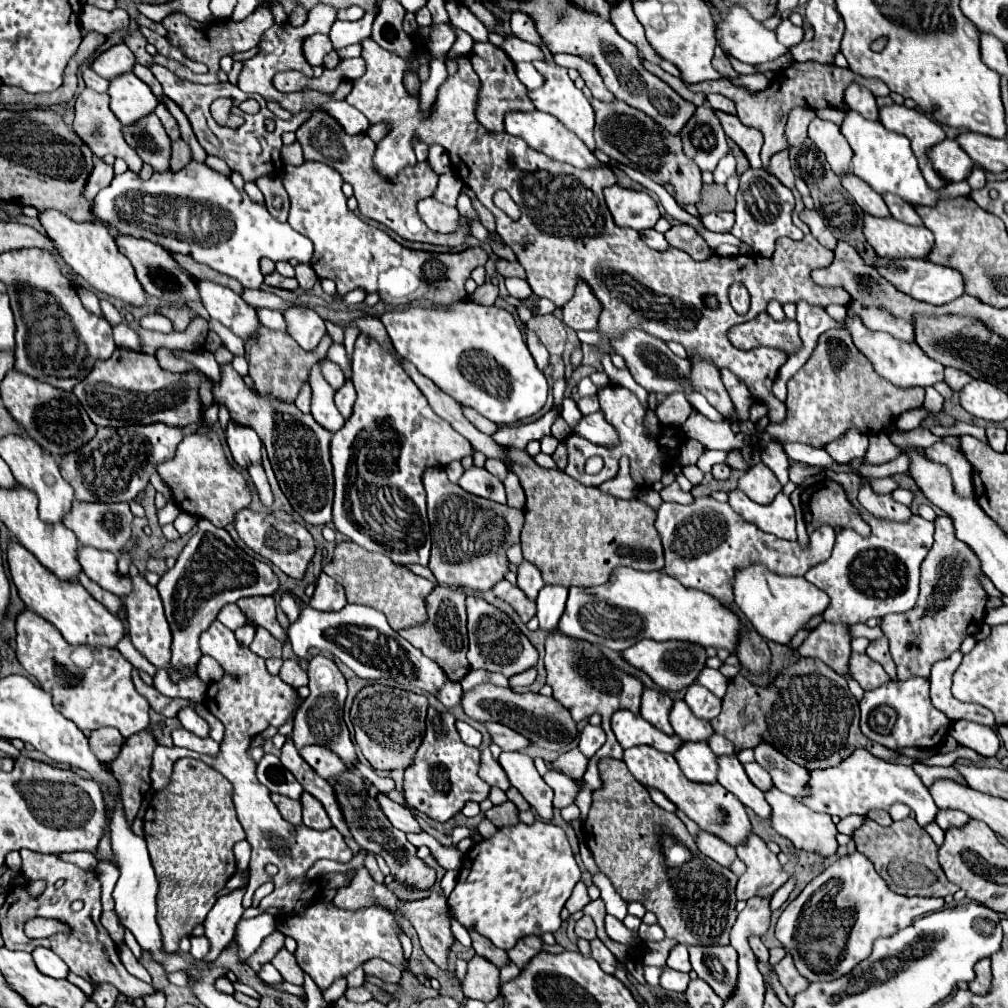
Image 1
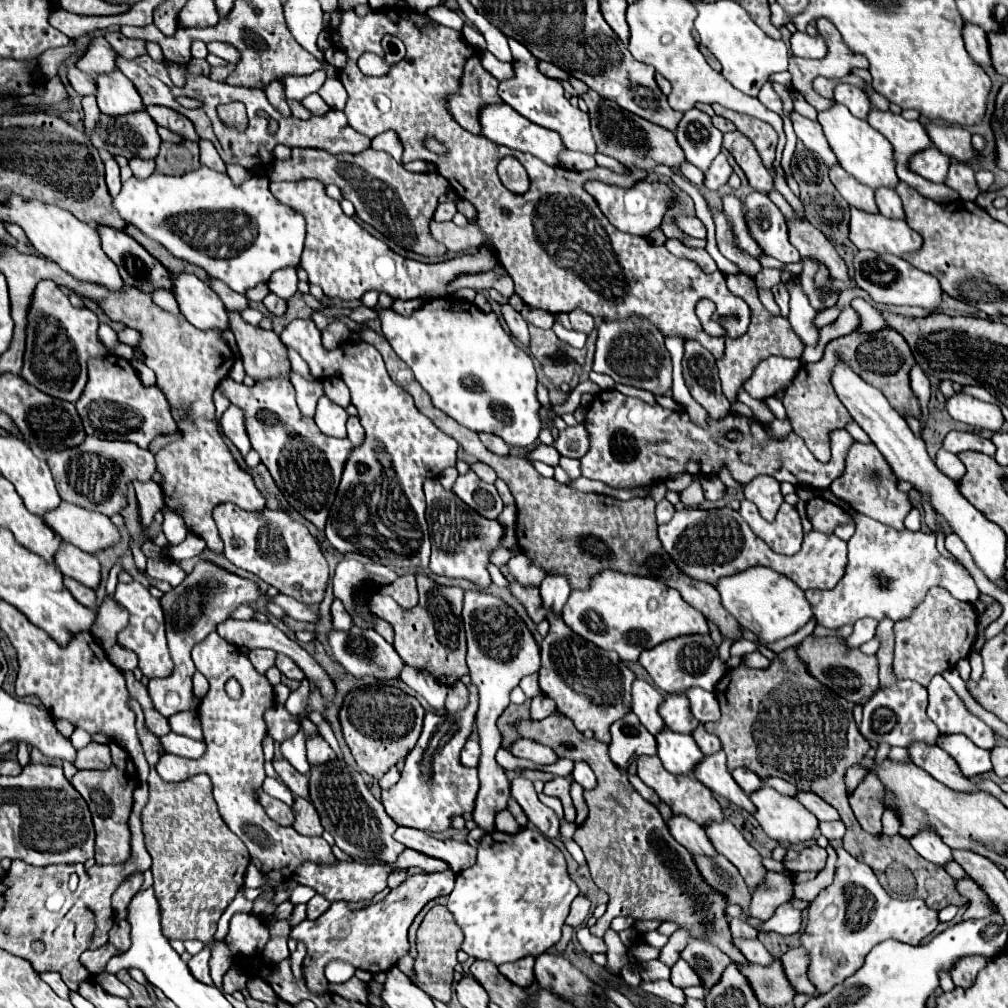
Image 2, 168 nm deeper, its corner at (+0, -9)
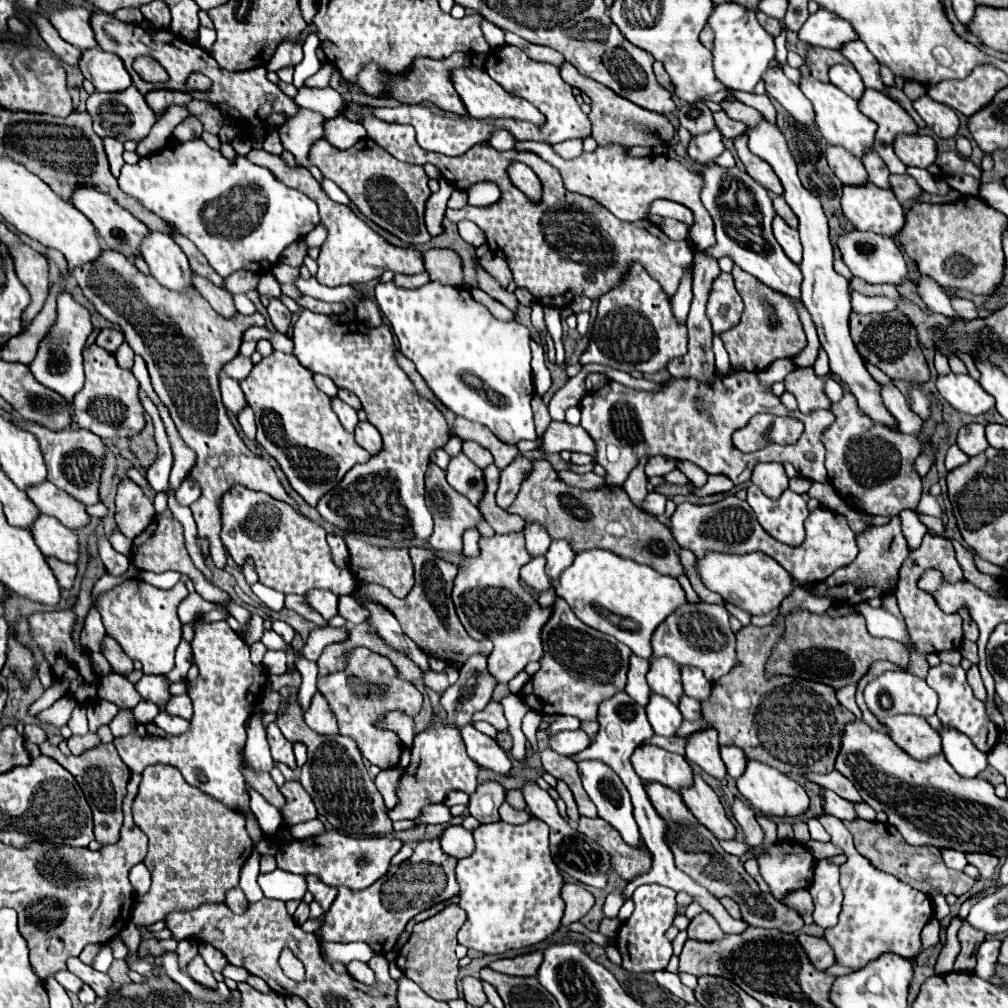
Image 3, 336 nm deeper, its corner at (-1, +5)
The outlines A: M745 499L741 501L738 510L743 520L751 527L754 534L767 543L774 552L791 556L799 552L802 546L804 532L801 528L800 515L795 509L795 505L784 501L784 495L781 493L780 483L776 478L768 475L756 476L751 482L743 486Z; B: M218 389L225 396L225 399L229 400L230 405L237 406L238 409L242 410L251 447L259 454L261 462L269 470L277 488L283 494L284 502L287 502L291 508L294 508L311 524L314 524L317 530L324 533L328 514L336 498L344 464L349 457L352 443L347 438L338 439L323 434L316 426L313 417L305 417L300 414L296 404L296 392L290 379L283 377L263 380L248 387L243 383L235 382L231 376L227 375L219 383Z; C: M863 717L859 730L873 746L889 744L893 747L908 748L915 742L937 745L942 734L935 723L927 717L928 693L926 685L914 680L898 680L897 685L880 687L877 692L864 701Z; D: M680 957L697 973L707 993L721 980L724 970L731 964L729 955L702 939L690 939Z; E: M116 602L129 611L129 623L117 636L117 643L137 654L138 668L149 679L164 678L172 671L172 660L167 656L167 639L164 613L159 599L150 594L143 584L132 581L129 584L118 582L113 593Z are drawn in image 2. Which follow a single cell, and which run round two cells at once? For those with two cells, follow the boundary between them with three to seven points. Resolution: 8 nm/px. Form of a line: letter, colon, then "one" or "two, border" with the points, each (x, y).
A: two, border (745, 499), (748, 499), (758, 513), (768, 521), (774, 518), (778, 507), (784, 501)
B: one
C: one
D: one
E: one

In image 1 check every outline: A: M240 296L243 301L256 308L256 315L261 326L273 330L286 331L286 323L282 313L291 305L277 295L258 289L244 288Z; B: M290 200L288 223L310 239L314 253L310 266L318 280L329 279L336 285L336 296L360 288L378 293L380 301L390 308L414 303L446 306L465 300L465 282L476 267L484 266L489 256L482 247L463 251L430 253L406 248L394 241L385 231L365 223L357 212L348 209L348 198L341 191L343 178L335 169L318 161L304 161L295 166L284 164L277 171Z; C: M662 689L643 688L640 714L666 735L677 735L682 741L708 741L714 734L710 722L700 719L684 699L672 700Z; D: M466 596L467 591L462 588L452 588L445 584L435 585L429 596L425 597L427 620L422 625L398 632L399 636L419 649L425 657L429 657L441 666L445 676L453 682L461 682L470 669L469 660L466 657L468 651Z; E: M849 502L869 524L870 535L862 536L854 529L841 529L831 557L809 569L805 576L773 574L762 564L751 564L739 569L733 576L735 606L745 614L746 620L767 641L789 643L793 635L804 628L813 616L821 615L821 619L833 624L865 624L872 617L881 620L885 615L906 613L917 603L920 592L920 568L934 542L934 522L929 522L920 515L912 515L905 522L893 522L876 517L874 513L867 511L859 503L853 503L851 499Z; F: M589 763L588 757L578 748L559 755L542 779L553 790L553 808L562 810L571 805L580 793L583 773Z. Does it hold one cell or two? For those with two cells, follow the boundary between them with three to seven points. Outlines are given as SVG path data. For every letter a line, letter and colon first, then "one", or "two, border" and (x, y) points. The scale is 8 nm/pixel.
A: two, border (256, 308), (276, 309), (281, 314)
B: one
C: two, border (674, 701), (668, 713), (668, 721), (674, 733)
D: one
E: two, border (804, 576), (805, 579), (814, 586), (817, 586), (828, 597), (828, 605), (821, 615)
F: two, border (550, 768), (552, 767), (566, 773), (579, 783)

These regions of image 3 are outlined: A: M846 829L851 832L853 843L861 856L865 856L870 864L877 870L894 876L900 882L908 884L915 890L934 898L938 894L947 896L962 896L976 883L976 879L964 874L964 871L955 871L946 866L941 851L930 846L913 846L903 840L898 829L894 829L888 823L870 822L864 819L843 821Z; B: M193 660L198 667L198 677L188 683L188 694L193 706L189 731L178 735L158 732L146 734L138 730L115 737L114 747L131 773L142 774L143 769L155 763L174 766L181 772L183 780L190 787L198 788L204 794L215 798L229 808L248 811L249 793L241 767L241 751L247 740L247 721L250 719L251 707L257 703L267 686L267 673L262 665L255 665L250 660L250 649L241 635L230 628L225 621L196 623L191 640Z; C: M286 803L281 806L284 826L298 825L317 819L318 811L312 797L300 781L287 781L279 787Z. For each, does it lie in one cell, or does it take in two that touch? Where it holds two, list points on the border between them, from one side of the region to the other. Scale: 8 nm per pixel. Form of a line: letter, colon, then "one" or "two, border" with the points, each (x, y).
A: one
B: one
C: one

